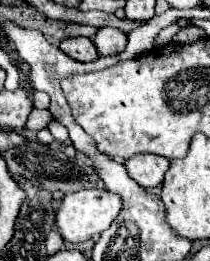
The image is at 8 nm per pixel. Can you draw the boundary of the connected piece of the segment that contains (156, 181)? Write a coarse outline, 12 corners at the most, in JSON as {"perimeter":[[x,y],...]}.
{"perimeter":[[136,155],[128,175],[142,187],[164,181],[170,161],[160,155]]}

